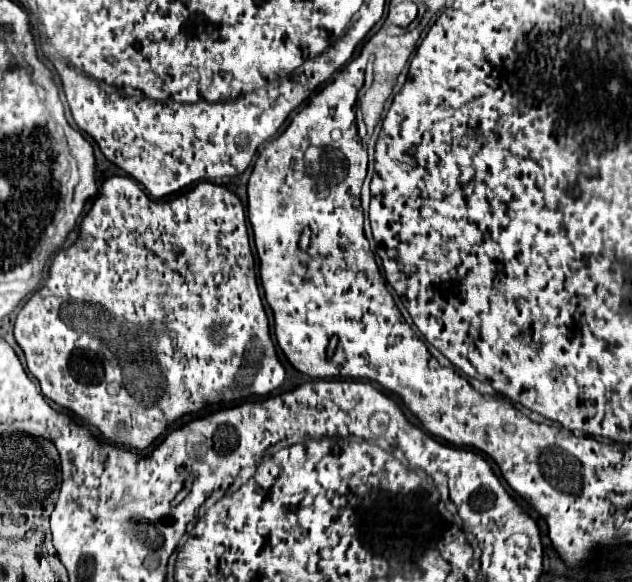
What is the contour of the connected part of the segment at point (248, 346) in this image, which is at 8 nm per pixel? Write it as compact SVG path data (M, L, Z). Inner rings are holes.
M122 176L108 178L102 184L90 212L82 220L78 242L52 256L48 280L36 294L32 294L32 298L18 312L18 318L14 324L14 336L26 354L28 370L32 372L32 376L38 378L42 386L42 394L46 398L78 414L86 424L92 424L94 428L98 428L100 434L106 440L110 440L112 444L134 448L134 450L144 450L146 446L150 446L156 438L166 434L168 424L172 424L174 420L178 420L184 414L198 412L204 406L216 406L216 408L222 406L224 408L232 402L240 402L240 400L254 396L254 392L266 392L266 388L270 388L272 392L274 388L278 388L284 382L284 376L286 376L276 356L276 348L270 338L264 304L258 294L254 258L250 252L247 217L244 216L242 202L228 188L208 181L198 182L186 194L178 198L154 202L146 196L146 192L132 178L122 178ZM250 384L266 384L266 388L250 388Z

